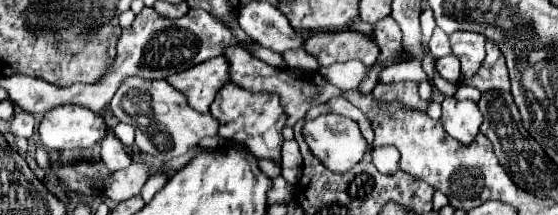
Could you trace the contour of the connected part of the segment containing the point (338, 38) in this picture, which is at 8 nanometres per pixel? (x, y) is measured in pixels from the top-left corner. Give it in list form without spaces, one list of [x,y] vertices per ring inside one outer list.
[[[349,29],[315,33],[303,41],[303,49],[313,55],[321,67],[351,59],[357,59],[369,67],[379,57],[379,47],[375,47],[371,37]]]

